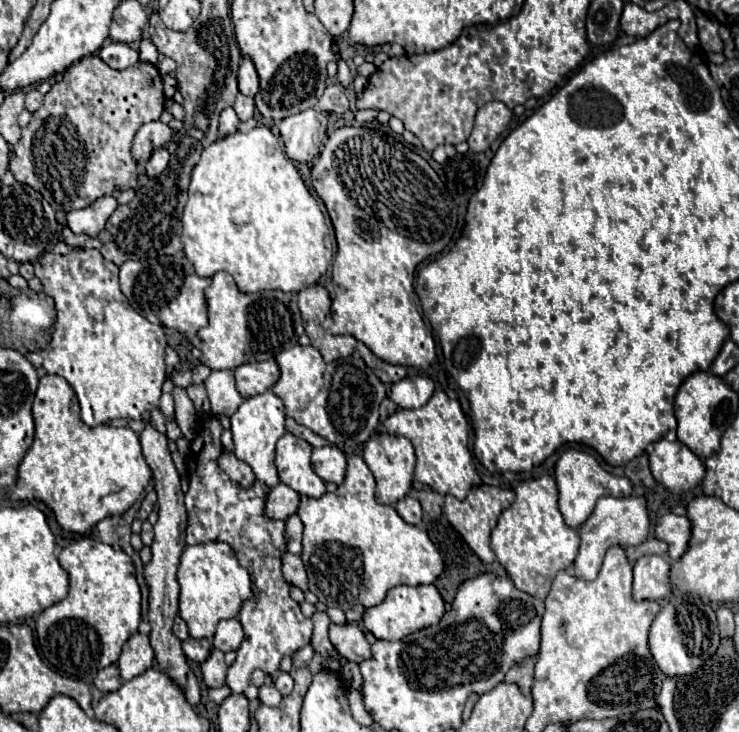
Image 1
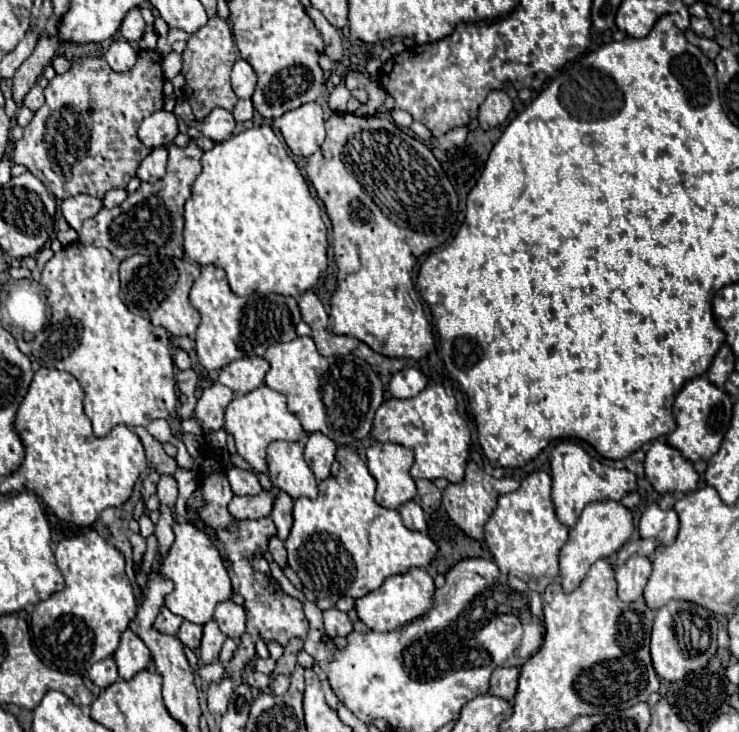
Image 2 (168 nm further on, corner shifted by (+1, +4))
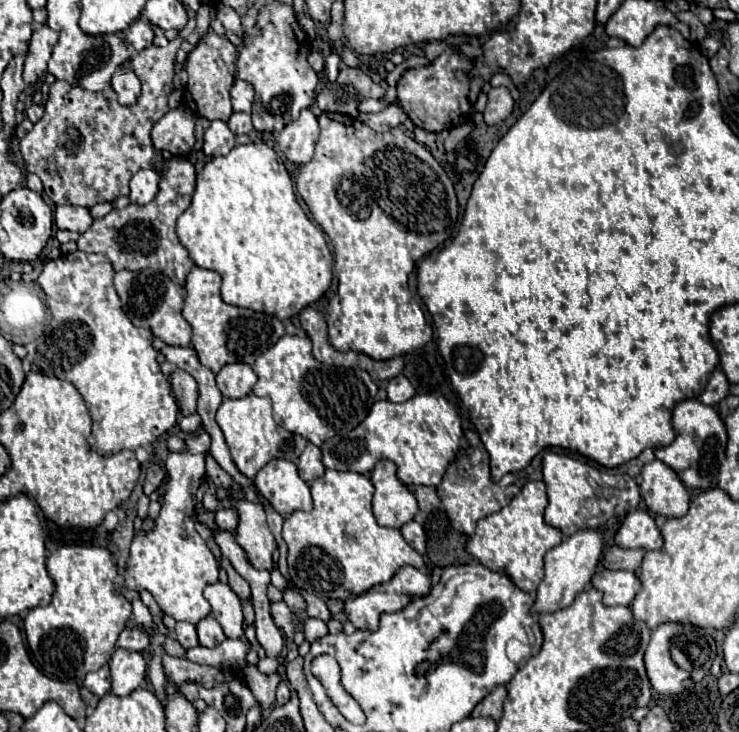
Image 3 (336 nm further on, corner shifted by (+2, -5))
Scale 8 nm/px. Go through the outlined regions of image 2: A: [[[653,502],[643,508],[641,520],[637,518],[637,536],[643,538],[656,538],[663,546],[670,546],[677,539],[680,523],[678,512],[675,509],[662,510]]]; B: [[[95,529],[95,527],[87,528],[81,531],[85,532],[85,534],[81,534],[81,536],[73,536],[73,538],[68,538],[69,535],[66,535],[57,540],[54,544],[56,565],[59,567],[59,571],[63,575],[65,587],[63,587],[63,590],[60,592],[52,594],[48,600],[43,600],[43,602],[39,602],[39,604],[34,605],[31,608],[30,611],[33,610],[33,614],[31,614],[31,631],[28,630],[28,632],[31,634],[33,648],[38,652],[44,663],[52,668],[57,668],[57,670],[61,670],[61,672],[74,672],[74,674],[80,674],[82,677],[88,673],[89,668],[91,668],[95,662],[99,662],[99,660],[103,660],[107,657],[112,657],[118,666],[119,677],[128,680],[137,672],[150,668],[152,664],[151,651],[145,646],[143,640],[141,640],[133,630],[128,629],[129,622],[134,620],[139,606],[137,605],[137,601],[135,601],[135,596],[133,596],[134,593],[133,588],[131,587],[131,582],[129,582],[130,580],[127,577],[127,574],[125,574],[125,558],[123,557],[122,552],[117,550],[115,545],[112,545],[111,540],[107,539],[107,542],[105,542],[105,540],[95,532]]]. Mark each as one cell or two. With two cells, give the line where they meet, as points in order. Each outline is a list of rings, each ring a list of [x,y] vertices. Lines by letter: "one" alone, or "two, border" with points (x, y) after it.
A: one
B: two, border (128, 629), (120, 636), (118, 646), (112, 653), (112, 657)

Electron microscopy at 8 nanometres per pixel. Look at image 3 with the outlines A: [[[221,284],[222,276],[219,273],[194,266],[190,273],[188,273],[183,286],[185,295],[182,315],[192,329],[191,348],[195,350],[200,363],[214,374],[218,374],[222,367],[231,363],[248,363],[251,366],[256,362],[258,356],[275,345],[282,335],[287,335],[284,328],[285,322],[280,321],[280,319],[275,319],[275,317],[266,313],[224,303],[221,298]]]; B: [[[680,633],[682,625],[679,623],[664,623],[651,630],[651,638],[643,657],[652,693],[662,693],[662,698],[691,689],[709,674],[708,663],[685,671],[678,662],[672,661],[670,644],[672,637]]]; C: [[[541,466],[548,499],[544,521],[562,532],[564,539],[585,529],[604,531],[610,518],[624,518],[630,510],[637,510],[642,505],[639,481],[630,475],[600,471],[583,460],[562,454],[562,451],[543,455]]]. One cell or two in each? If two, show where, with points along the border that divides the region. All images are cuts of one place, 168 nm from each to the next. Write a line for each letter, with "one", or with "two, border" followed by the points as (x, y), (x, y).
A: one
B: one
C: one

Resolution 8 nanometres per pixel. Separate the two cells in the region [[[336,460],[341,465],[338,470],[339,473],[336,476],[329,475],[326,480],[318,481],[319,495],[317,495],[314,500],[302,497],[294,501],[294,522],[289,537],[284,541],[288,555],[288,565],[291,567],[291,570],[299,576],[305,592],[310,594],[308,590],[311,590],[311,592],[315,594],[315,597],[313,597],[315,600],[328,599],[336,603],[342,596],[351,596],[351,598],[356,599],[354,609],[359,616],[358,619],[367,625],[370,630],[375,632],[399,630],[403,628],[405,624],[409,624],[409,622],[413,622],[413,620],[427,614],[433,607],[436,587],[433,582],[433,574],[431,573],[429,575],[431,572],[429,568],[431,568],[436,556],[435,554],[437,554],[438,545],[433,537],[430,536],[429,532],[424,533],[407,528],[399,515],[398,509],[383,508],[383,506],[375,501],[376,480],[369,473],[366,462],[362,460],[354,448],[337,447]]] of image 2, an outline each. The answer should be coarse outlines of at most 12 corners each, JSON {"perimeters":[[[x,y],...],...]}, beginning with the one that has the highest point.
{"perimeters":[[[354,448],[284,541],[305,592],[334,603],[431,568],[438,545],[375,501]],[[410,568],[355,601],[375,632],[399,630],[431,610],[431,570]]]}

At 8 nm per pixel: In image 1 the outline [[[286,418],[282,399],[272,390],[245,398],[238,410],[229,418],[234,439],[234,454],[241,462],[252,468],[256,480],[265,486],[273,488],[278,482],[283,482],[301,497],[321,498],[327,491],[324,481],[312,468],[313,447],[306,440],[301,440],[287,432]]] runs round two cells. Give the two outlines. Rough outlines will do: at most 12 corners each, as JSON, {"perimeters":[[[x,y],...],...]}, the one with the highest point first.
{"perimeters":[[[272,390],[245,398],[229,418],[236,458],[256,480],[280,482],[274,462],[287,433]],[[287,432],[274,462],[280,482],[301,497],[321,498],[306,440]]]}

